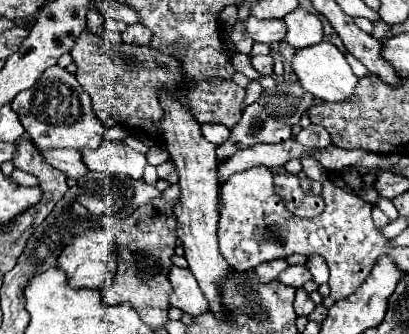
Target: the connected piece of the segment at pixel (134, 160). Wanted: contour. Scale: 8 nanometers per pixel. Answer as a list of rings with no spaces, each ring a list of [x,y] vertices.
[[[101,142],[97,150],[81,150],[83,162],[93,172],[105,172],[105,174],[125,174],[133,180],[139,180],[143,176],[143,170],[147,166],[147,160],[143,154],[135,152],[133,148],[125,146],[125,142]]]

